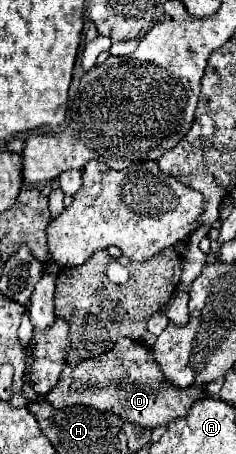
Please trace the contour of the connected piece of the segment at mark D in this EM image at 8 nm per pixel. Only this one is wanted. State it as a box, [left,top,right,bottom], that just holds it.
[44,338,208,428]

